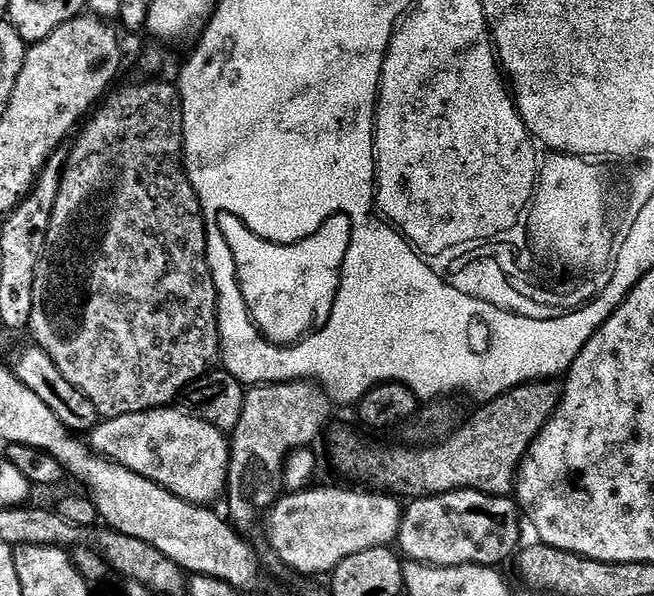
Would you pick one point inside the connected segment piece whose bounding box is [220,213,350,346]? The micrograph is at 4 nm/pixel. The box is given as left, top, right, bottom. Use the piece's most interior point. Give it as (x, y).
(289, 284)

